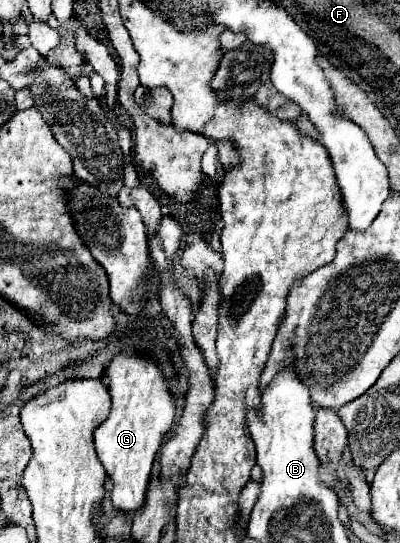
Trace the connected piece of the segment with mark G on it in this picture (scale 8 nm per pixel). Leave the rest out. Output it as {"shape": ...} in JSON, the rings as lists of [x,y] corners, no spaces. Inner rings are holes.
{"shape":[[[125,349],[111,361],[107,367],[107,383],[113,407],[109,417],[95,429],[95,447],[101,465],[113,481],[111,503],[121,511],[133,513],[143,507],[155,455],[173,425],[175,397],[169,393],[161,369],[131,349]]]}

